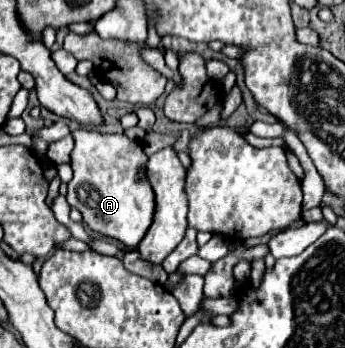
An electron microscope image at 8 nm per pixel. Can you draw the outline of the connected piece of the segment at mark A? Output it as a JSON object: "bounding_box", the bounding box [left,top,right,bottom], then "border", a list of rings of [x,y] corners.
{"bounding_box":[66,129,154,249],"border":[[[78,129],[72,135],[76,147],[72,151],[74,177],[68,183],[66,193],[68,205],[82,213],[84,225],[94,233],[118,239],[126,247],[134,249],[146,235],[154,215],[154,191],[148,181],[136,183],[138,165],[146,165],[142,143],[130,141],[126,135],[110,135],[90,129]]]}

